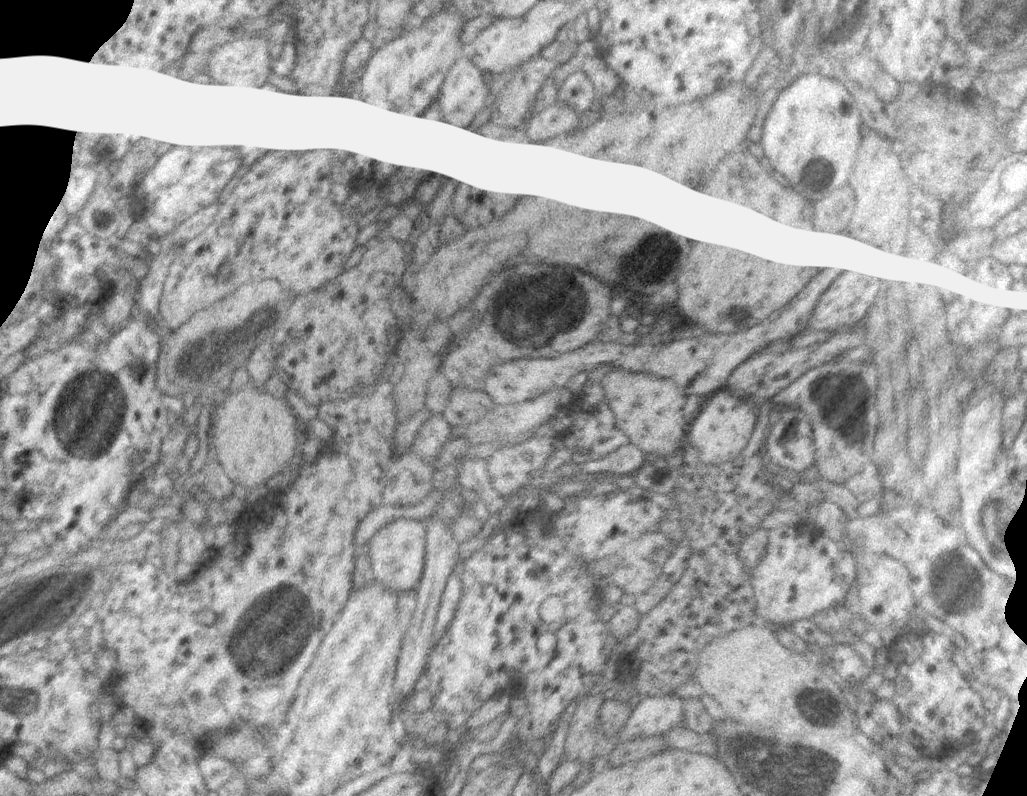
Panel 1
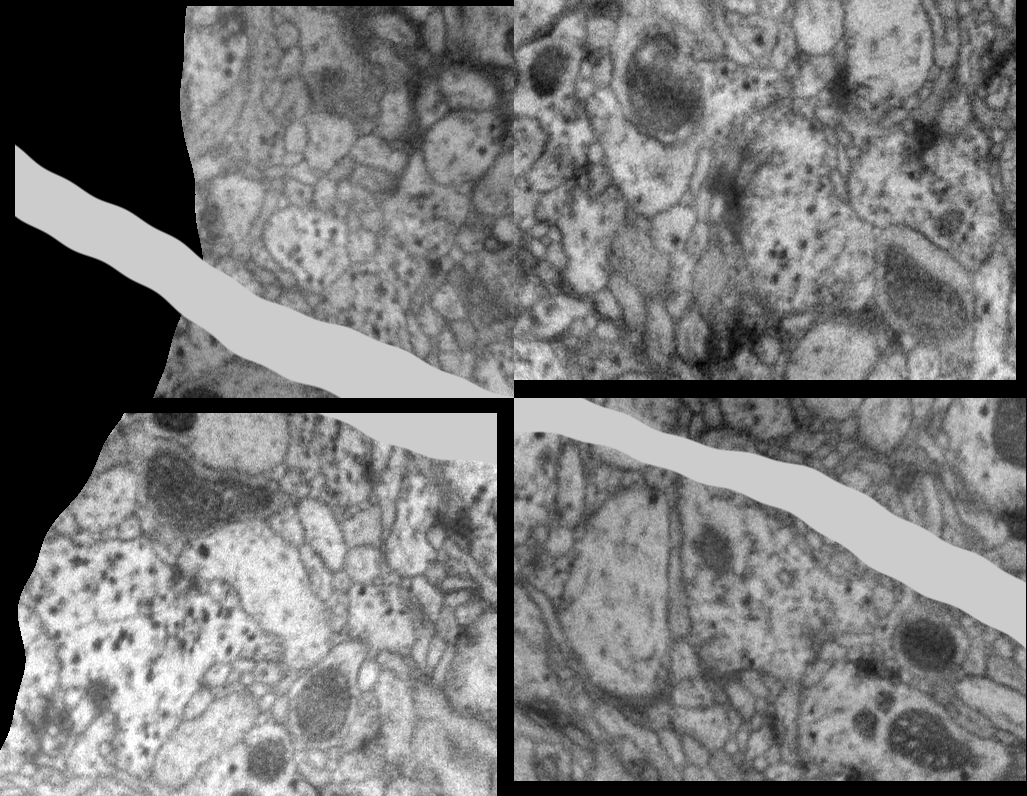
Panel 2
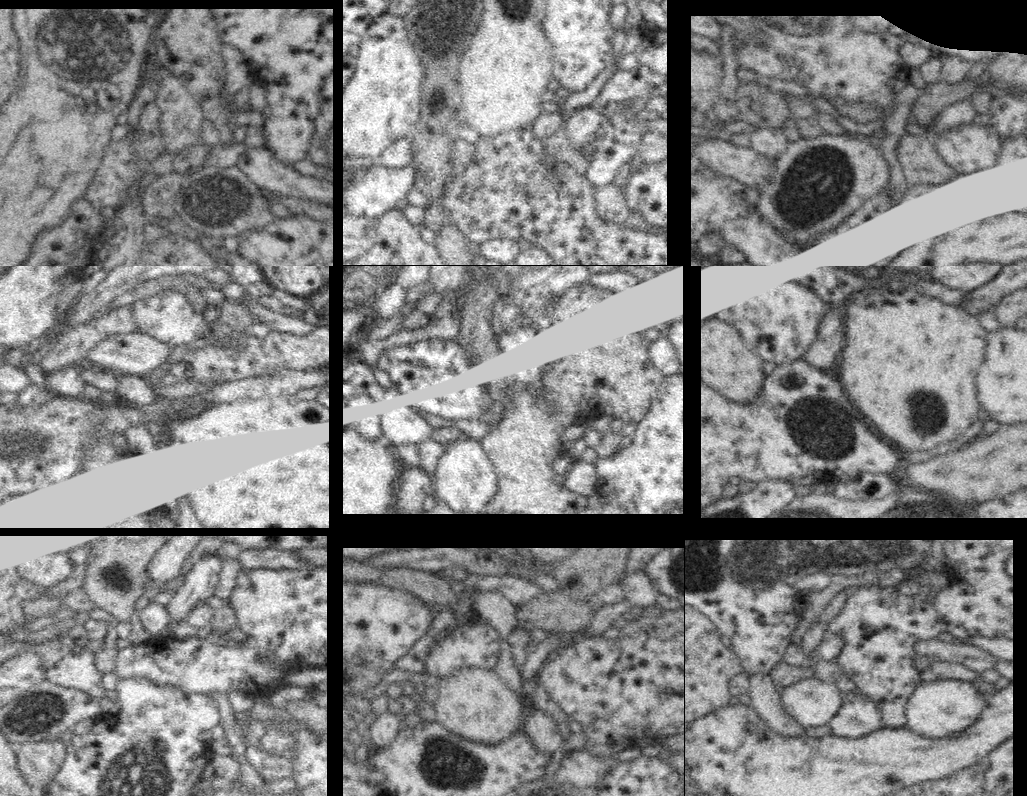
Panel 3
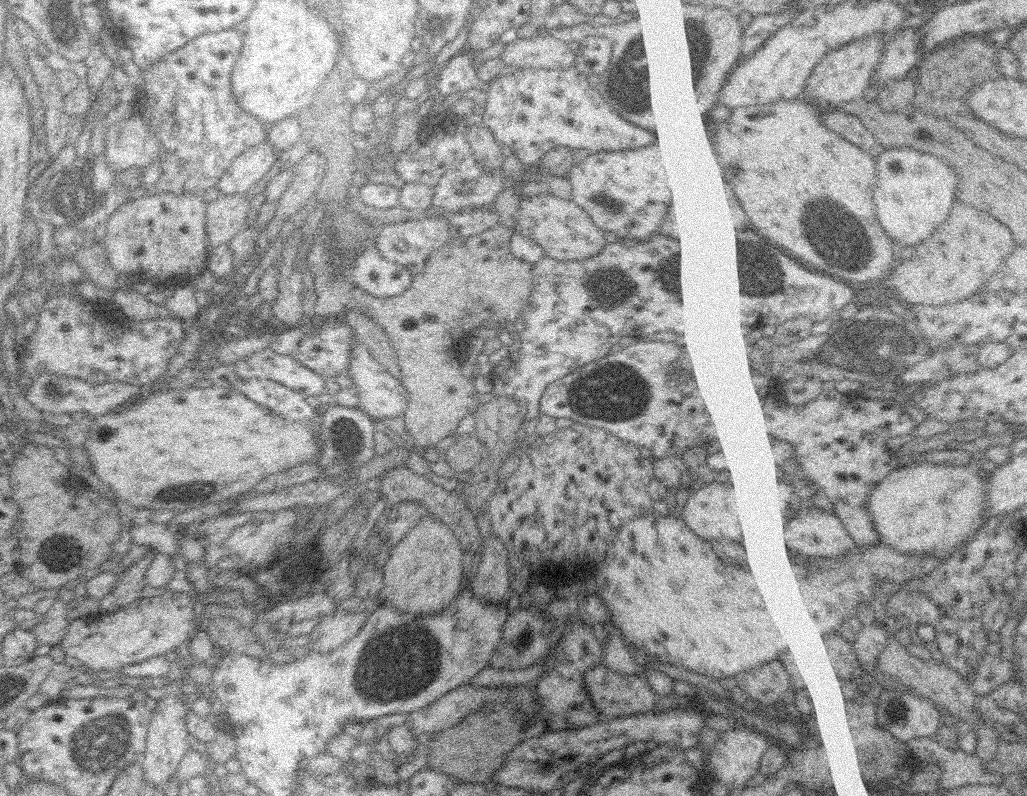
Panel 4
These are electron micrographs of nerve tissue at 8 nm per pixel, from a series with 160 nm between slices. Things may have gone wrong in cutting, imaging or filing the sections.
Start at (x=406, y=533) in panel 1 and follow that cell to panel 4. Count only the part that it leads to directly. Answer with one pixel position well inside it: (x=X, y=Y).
(x=384, y=397)

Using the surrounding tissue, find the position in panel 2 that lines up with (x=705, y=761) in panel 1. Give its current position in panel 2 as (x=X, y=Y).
(x=250, y=530)

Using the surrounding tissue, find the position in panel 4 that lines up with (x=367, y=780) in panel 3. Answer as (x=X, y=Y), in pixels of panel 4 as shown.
(x=307, y=705)

